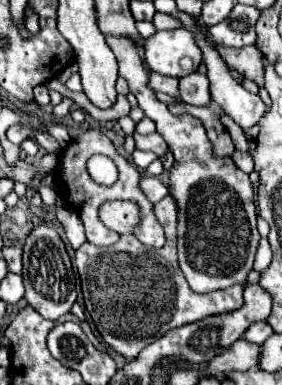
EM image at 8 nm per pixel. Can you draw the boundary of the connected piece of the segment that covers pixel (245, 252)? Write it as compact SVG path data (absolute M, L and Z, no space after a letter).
M105 35L107 45L117 57L119 75L125 77L129 83L129 91L137 97L139 107L143 113L155 121L157 133L167 141L169 149L175 155L175 163L169 169L169 195L177 203L177 247L179 247L179 267L189 281L191 289L197 293L211 293L217 289L227 289L233 283L245 283L247 273L253 269L255 251L259 247L259 233L257 233L257 213L253 203L253 183L249 175L243 173L231 157L217 157L213 155L213 145L205 133L205 127L199 119L193 117L175 117L169 113L167 105L157 99L157 93L149 87L149 69L141 59L139 45L125 37L125 35Z

